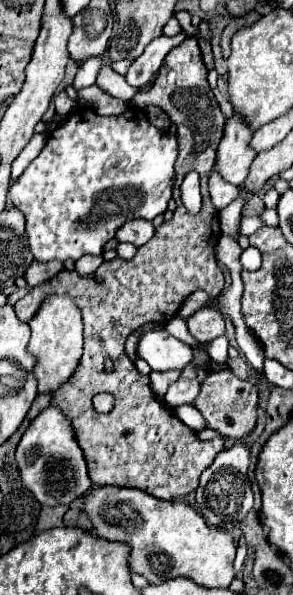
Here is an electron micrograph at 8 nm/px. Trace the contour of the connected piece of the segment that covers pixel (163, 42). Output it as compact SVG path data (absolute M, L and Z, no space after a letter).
M181 31L181 33L173 35L173 37L161 35L161 37L157 37L153 43L149 43L147 49L145 49L145 53L143 53L139 59L135 59L135 63L127 69L127 73L125 73L127 83L129 83L131 87L135 87L135 89L145 87L145 85L151 81L151 77L159 71L159 67L161 67L165 55L167 55L171 49L179 47L179 45L185 41L185 37L187 37L185 31Z

